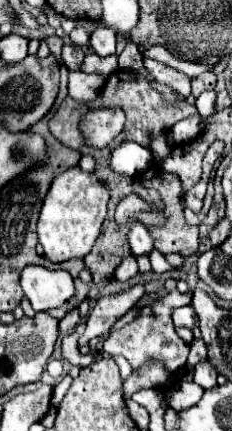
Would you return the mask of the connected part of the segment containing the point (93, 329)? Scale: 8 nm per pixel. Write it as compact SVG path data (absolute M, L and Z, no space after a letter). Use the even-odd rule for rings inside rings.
M136 284L134 288L126 290L124 294L116 294L116 296L104 296L96 302L96 306L92 308L92 312L88 314L86 320L86 330L78 340L78 346L84 346L90 342L90 338L96 336L104 336L110 332L110 328L114 326L114 322L118 318L122 318L140 298L144 296L144 286Z

